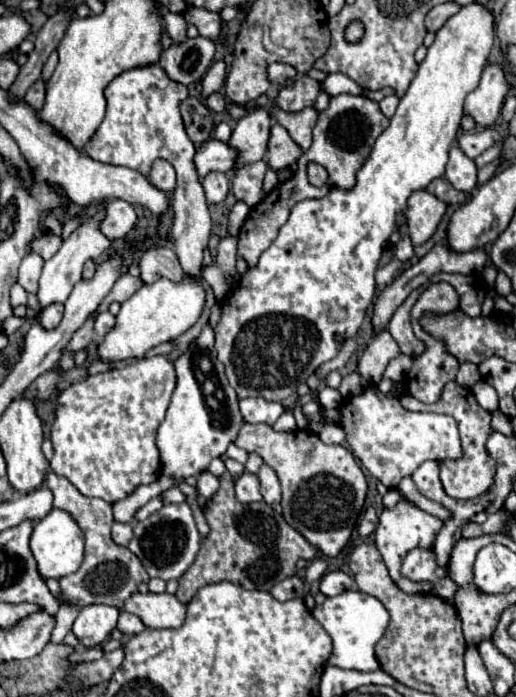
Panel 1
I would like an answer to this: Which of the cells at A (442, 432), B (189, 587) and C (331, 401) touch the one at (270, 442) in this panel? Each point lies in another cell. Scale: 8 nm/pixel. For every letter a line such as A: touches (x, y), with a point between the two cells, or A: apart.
A: touches (356, 459)
B: touches (299, 533)
C: apart

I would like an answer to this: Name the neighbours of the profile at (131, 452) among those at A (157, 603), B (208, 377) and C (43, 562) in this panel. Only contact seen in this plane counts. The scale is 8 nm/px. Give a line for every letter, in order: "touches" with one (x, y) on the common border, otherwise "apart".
A: apart
B: touches (164, 416)
C: apart

